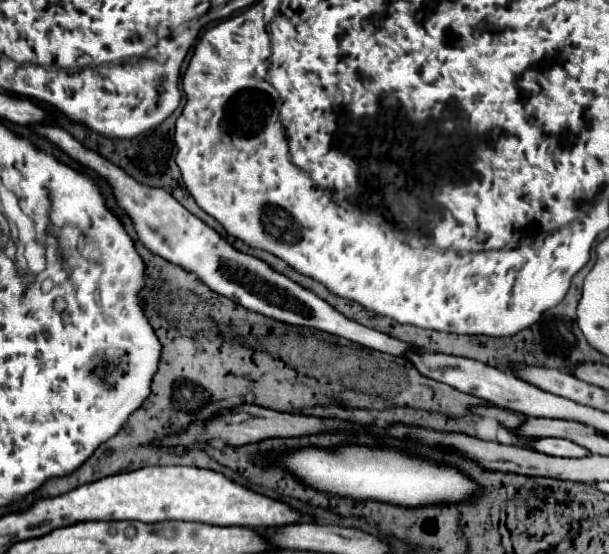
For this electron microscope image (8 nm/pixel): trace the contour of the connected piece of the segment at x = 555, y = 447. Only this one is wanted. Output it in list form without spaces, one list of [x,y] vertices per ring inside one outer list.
[[[540,438],[534,440],[534,448],[542,454],[550,454],[550,456],[562,456],[562,458],[584,458],[590,456],[590,452],[570,440],[564,438]]]

